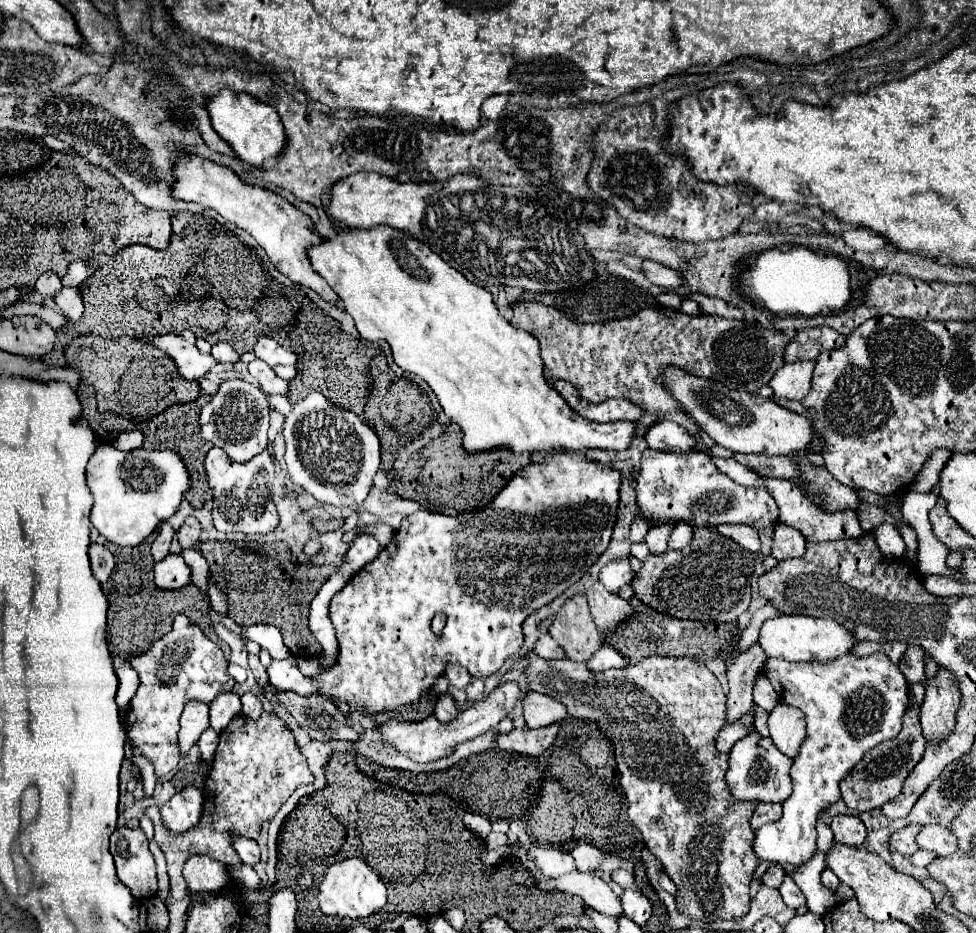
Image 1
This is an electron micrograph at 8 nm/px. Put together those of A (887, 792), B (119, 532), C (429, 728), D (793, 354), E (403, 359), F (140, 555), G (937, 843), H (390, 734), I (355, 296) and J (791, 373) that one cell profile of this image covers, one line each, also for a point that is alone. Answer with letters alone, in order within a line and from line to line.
A
B
C H
D
E I
F
G
J

